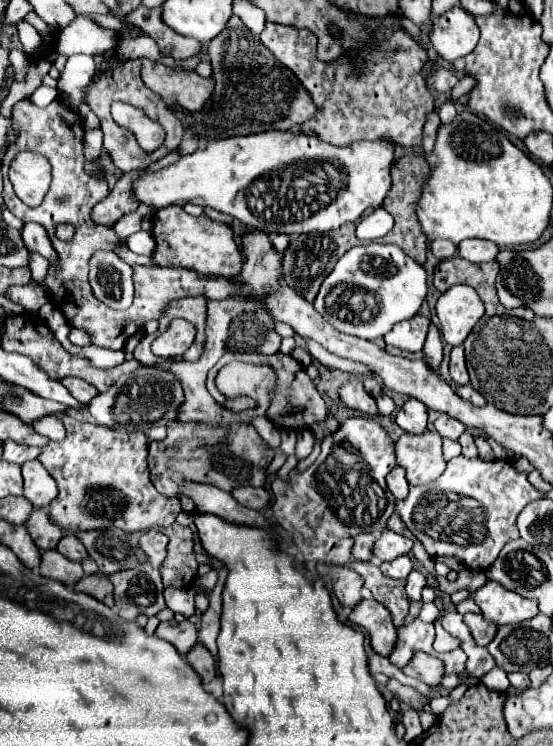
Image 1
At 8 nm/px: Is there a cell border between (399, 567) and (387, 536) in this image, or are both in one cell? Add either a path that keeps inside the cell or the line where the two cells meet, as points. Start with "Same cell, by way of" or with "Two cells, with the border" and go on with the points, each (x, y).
Two cells, with the border (378, 563), (389, 562), (394, 560), (394, 558), (398, 558), (398, 556), (408, 555)

